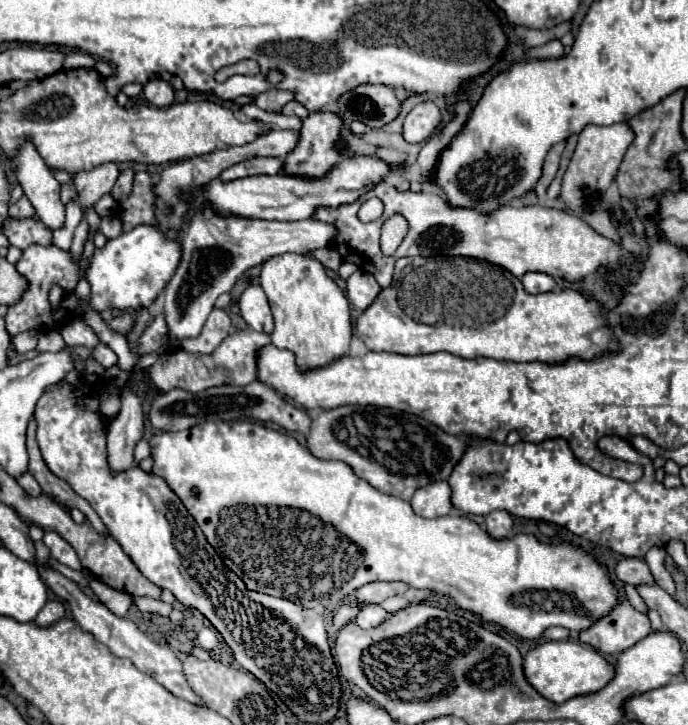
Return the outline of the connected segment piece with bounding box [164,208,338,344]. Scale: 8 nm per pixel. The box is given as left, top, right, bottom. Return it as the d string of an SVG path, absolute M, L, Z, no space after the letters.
M210 208L194 214L190 226L182 238L182 262L166 286L166 324L168 324L168 344L174 340L196 338L214 302L220 294L230 292L236 280L250 268L260 266L270 256L286 252L310 252L316 248L326 248L338 234L334 224L320 222L316 218L298 222L270 222L270 220L242 220L236 216L222 218Z

